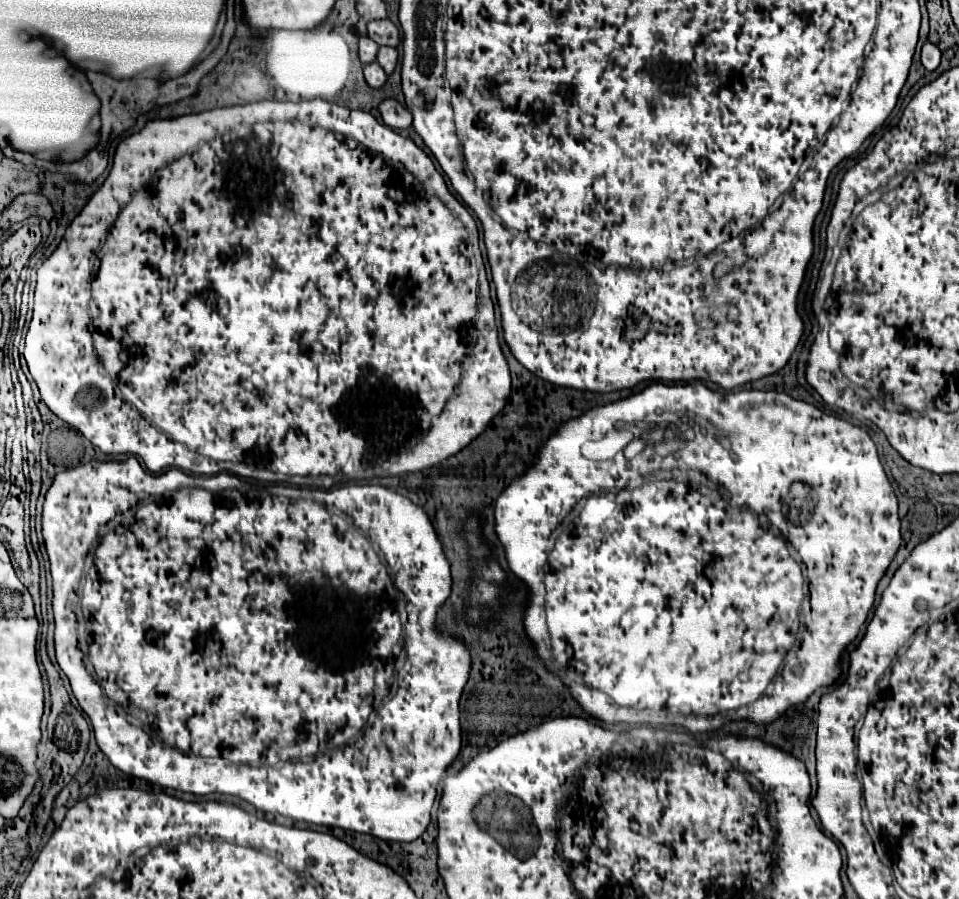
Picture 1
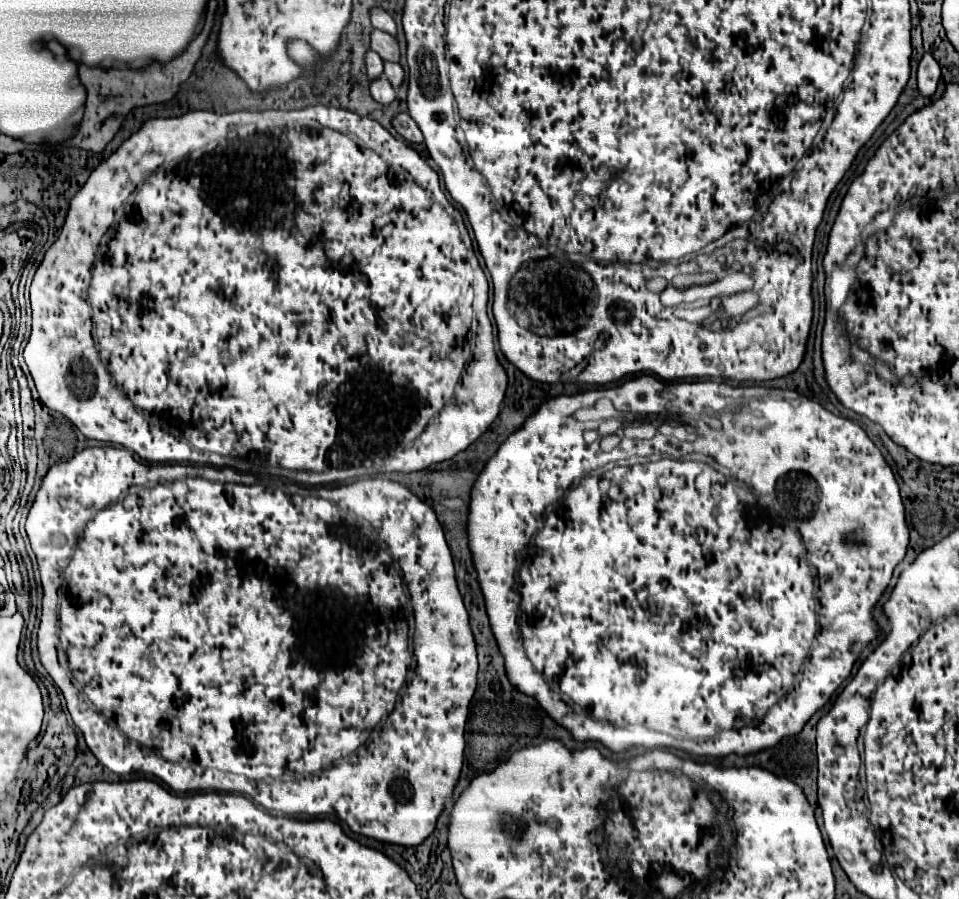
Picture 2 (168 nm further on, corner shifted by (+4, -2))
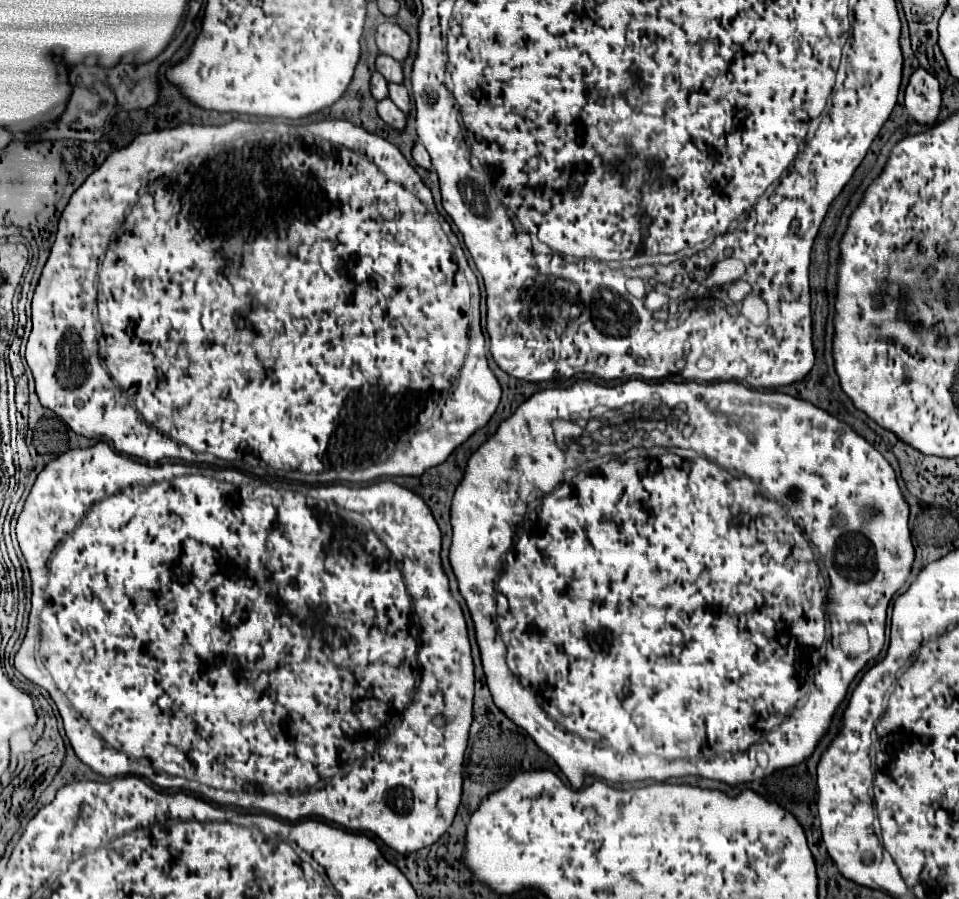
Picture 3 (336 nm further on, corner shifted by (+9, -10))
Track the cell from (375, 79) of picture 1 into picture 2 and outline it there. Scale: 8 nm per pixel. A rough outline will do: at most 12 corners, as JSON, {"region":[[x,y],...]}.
{"region":[[385,76],[371,82],[371,96],[387,106],[395,90]]}

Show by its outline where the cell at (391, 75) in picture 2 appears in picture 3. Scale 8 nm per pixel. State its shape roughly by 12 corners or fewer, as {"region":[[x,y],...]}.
{"region":[[388,84],[390,100],[402,110],[410,110],[408,90],[402,84]]}

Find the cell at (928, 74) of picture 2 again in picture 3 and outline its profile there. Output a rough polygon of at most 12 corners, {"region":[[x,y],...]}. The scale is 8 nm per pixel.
{"region":[[916,68],[906,86],[906,110],[920,124],[940,112],[938,80]]}

